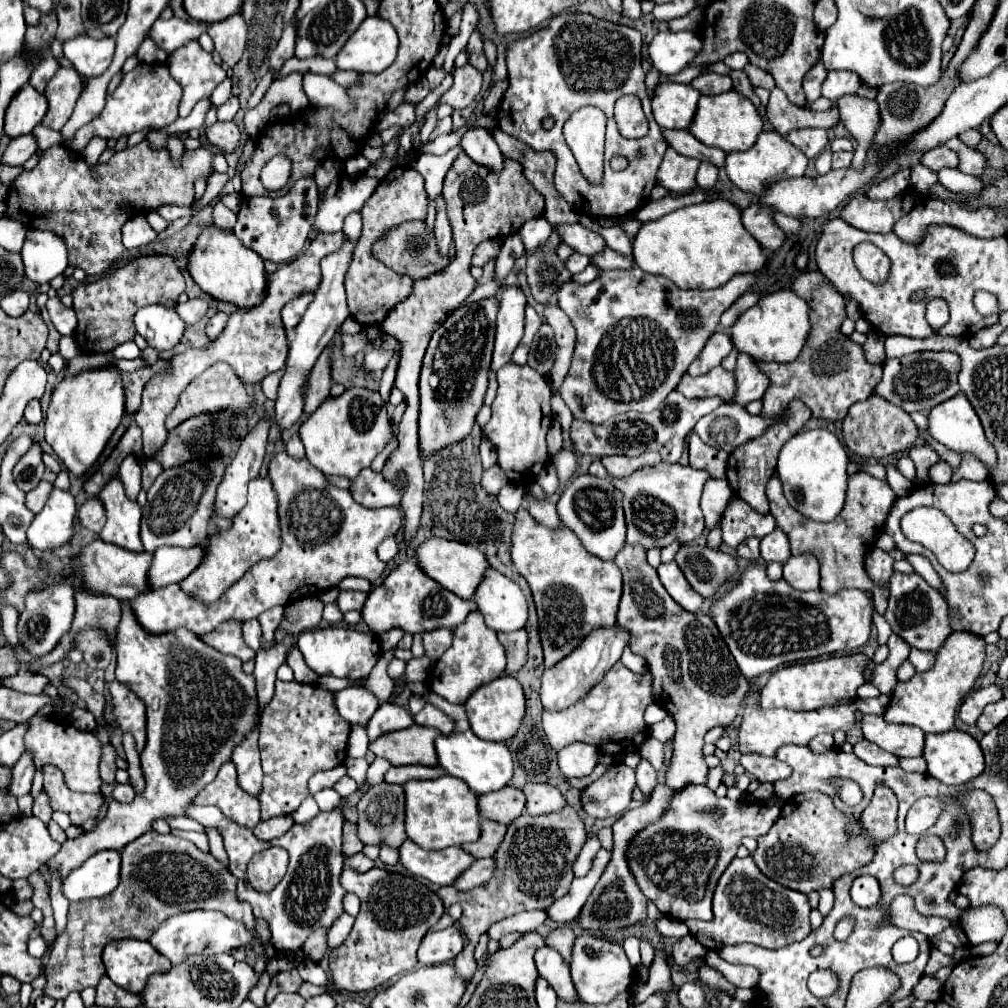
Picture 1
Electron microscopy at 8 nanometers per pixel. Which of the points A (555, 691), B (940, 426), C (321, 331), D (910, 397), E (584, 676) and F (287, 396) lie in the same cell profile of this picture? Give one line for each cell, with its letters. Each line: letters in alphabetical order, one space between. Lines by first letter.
A E
B
C F
D

